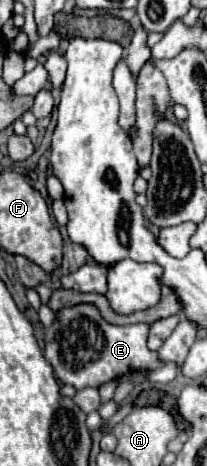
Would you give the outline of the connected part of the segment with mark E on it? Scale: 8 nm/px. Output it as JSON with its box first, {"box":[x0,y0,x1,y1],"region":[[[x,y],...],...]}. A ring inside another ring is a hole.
{"box":[44,304,162,390],"region":[[[78,304],[62,308],[56,314],[56,322],[46,330],[44,356],[52,364],[54,374],[62,384],[70,384],[76,390],[86,386],[98,388],[108,380],[120,378],[122,374],[162,366],[156,352],[148,350],[146,338],[148,324],[114,326],[108,324],[92,304]]]}

